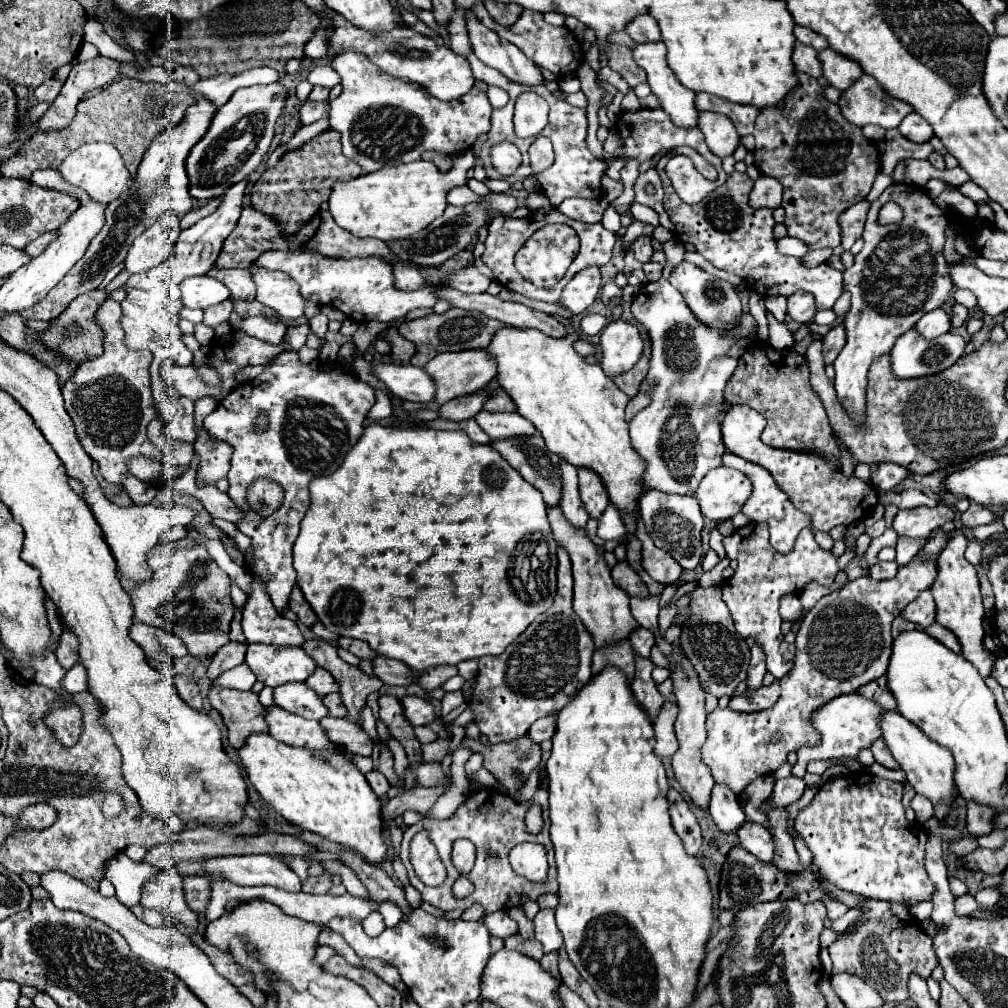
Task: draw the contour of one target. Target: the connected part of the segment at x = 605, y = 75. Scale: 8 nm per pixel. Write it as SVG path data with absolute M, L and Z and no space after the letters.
M604 67L604 69L602 69L602 81L614 85L620 93L628 93L628 83L626 83L616 71L612 71L610 67Z

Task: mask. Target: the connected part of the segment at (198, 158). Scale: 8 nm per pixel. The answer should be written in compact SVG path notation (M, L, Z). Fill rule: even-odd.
M276 81L270 85L252 85L246 89L238 89L226 105L222 105L204 135L204 139L194 145L188 155L186 171L190 177L190 195L198 201L208 201L214 197L222 197L222 193L248 177L268 153L270 143L274 139L274 125L286 105L288 89Z

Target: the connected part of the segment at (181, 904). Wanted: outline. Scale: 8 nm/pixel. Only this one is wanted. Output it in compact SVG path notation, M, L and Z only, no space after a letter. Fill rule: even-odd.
M170 865L168 869L156 873L146 881L142 887L142 899L140 905L156 911L170 913L178 917L188 929L198 927L198 915L190 911L190 907L184 901L184 891L182 891L182 877L176 869L176 865Z

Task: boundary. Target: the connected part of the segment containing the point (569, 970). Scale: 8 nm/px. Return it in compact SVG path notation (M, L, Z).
M564 947L558 949L558 969L560 969L562 983L564 983L568 989L572 989L574 993L578 993L588 1005L592 1005L592 1007L598 1007L598 1005L600 1005L594 989L590 989L590 985L588 985L586 981L582 981L582 975L574 969L574 965L570 963L570 959L566 957Z

